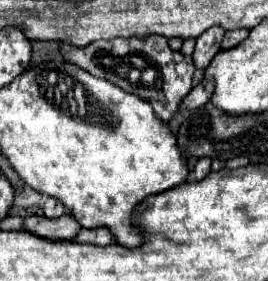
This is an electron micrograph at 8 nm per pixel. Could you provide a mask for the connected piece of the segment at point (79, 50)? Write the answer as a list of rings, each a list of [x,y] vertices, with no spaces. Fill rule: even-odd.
[[[148,35],[146,39],[140,39],[140,37],[120,39],[118,37],[112,41],[96,41],[96,43],[90,43],[88,47],[72,47],[68,43],[60,43],[60,53],[64,61],[74,63],[96,77],[104,77],[112,81],[124,91],[136,93],[140,99],[150,101],[154,105],[156,117],[162,119],[164,123],[168,123],[178,113],[180,101],[192,89],[194,65],[180,51],[172,51],[168,47],[168,39],[160,35]],[[184,61],[188,65],[186,73],[176,73],[176,67]],[[170,99],[176,99],[176,101],[170,101]]]

